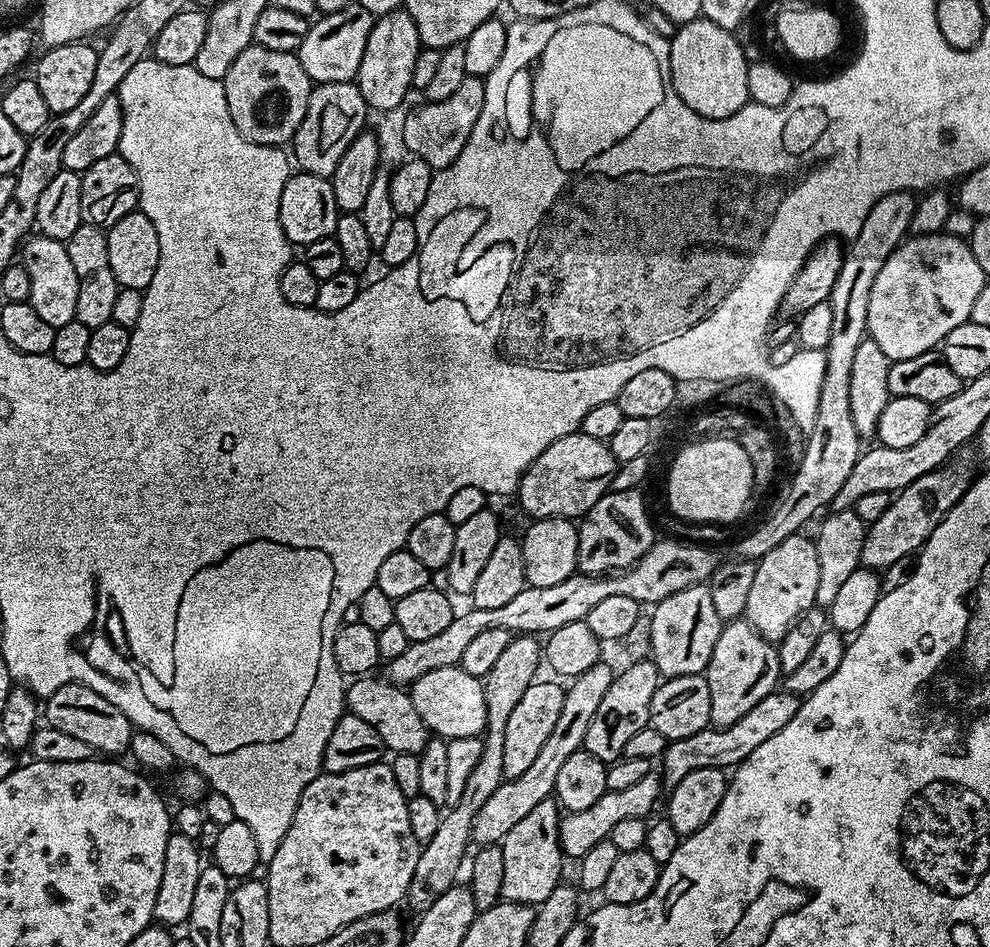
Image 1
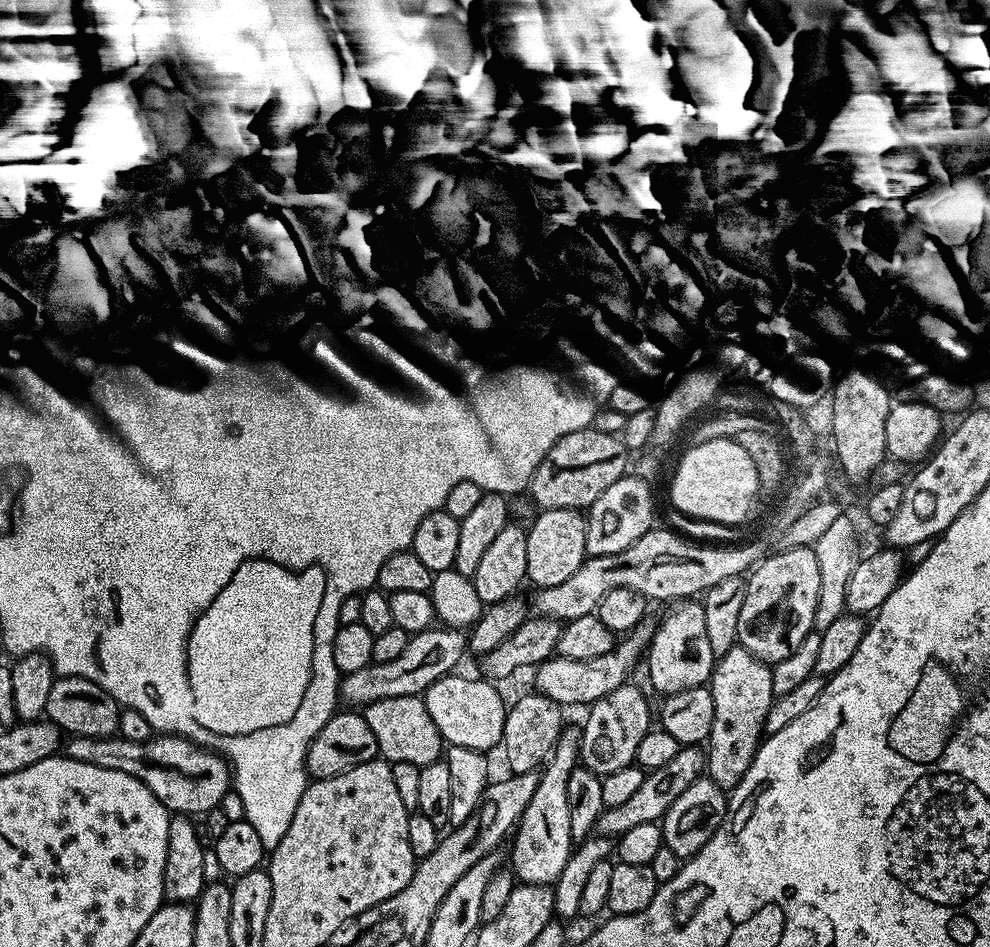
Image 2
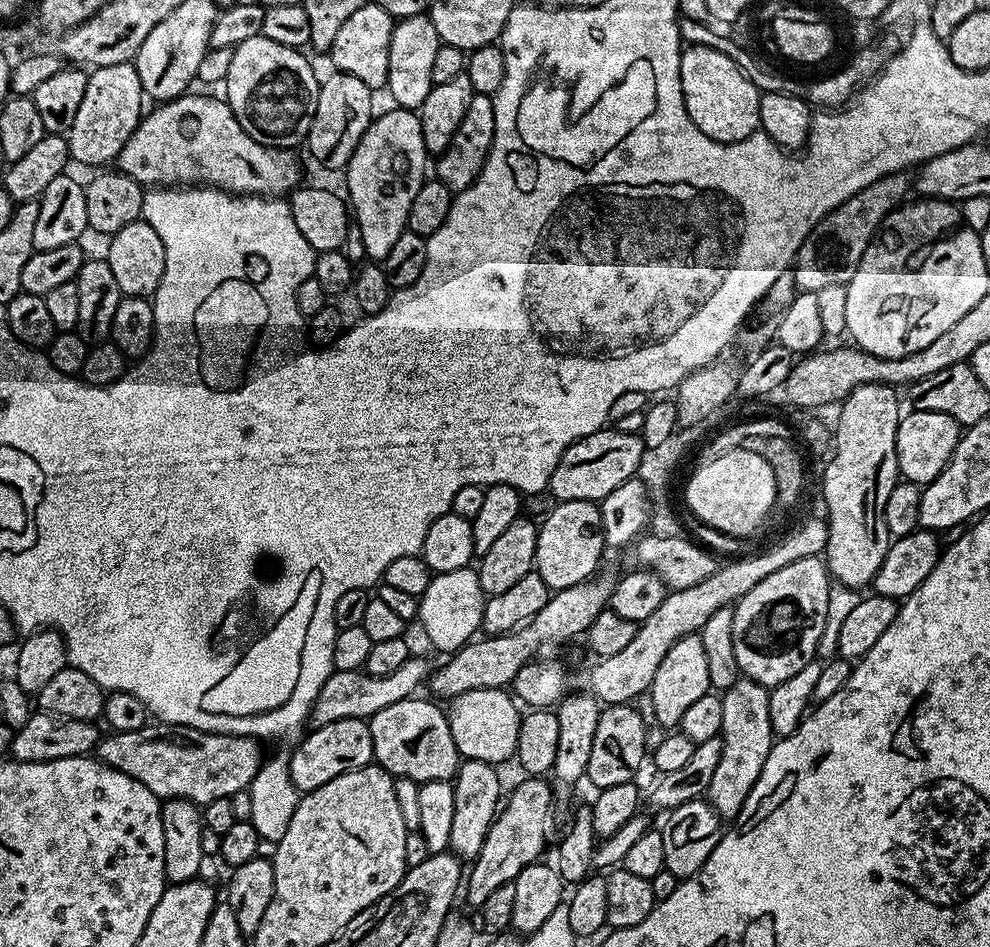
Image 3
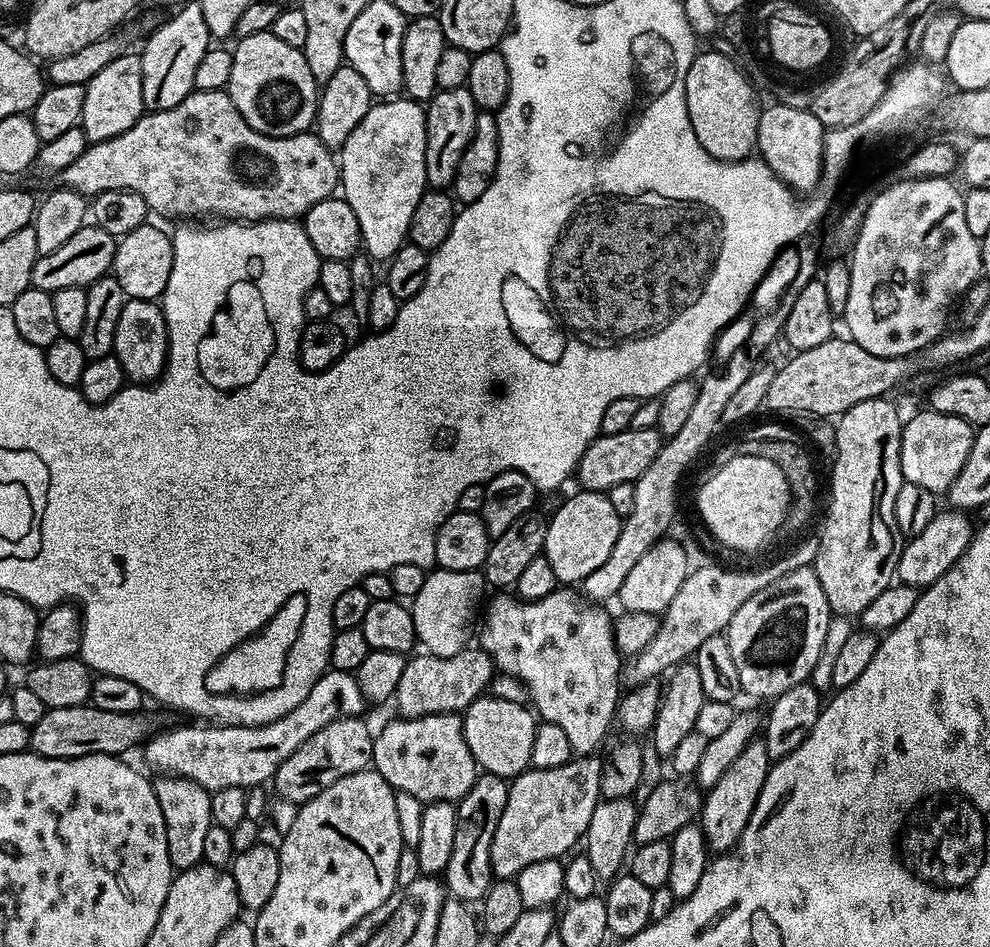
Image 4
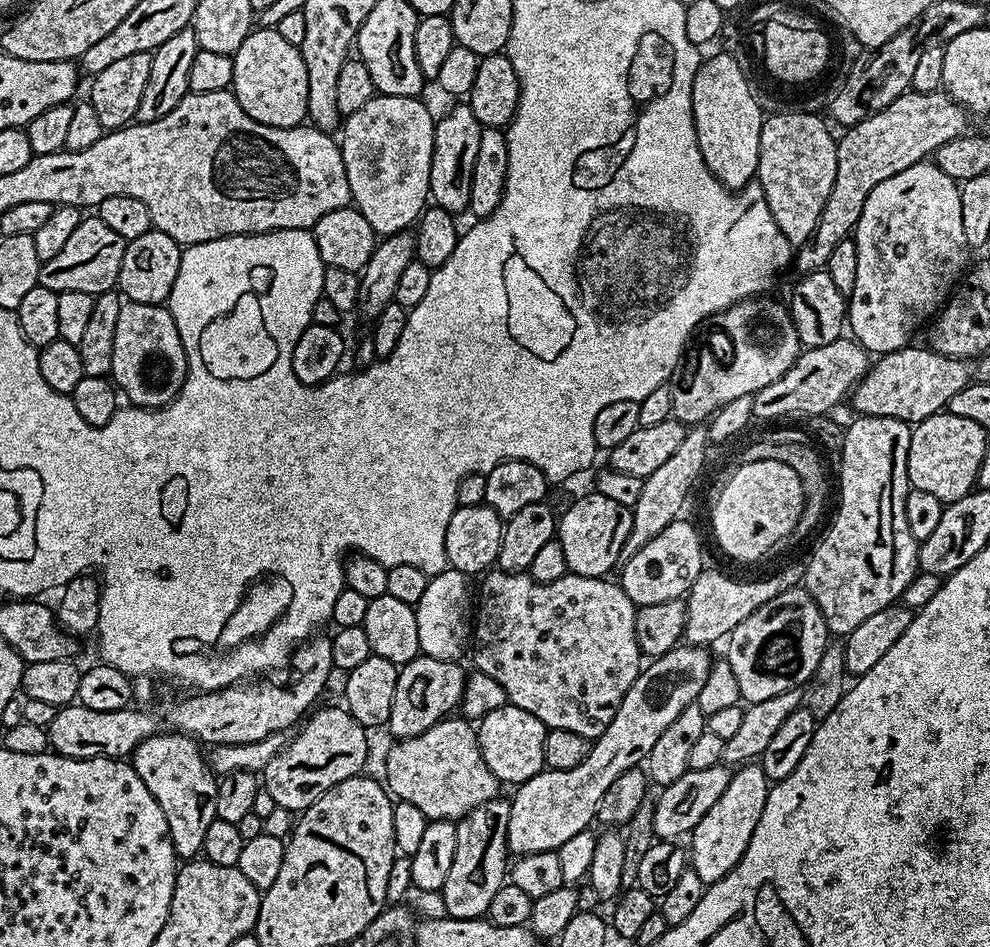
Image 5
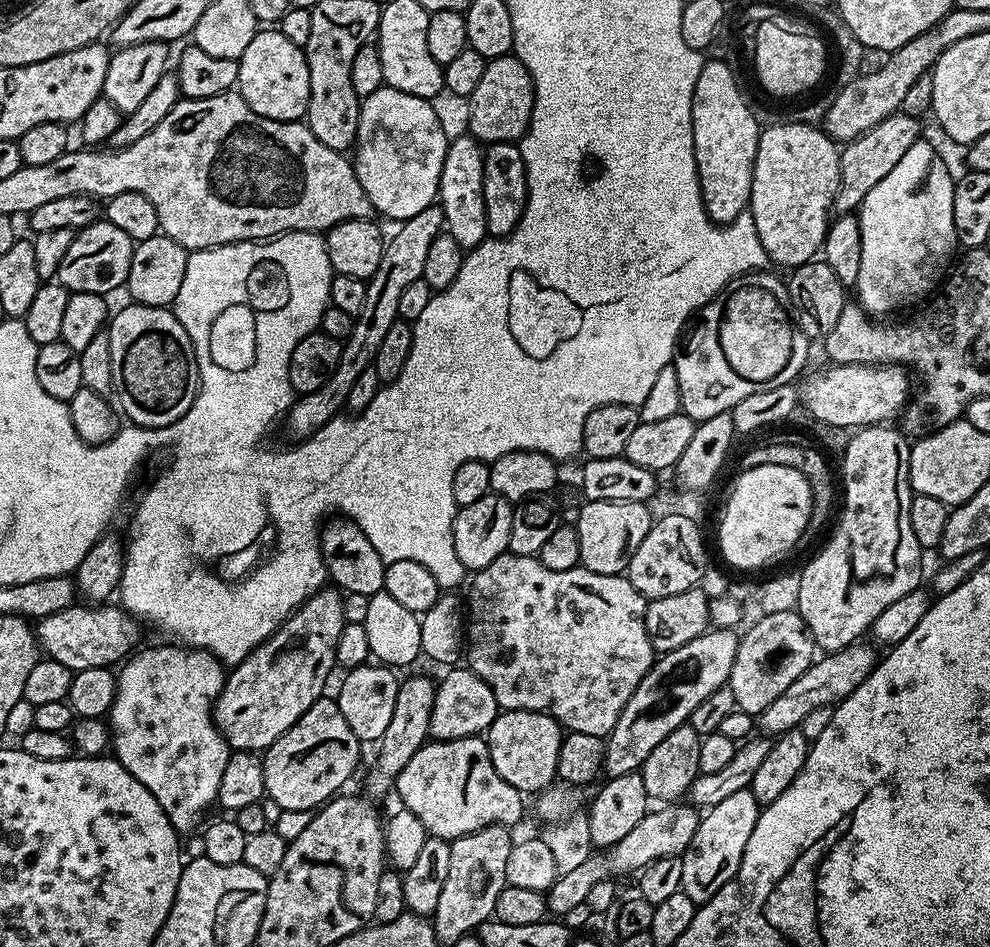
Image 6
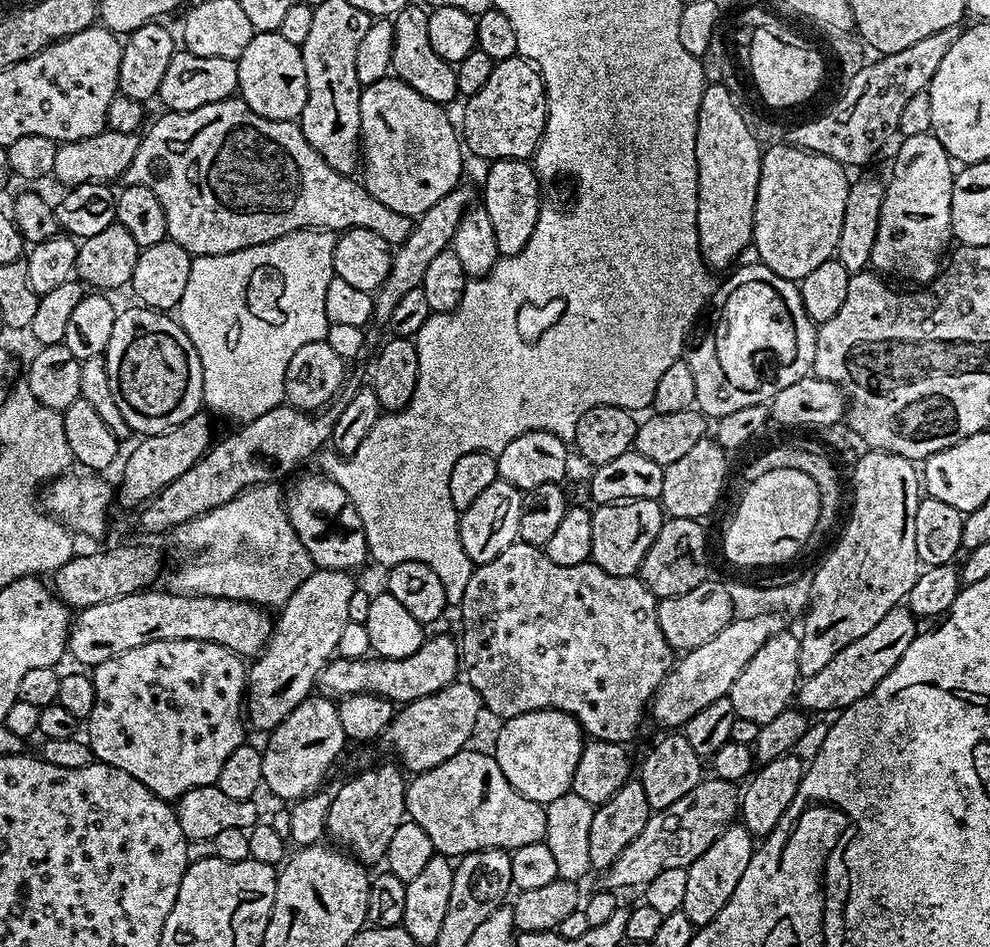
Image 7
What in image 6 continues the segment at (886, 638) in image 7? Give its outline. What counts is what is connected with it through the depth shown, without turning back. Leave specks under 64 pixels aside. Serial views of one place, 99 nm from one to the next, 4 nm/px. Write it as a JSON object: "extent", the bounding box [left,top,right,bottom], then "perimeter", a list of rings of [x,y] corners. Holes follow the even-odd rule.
{"extent":[759,642,878,738],"perimeter":[[[857,642],[849,648],[821,655],[799,678],[794,678],[794,682],[790,682],[790,686],[786,686],[786,690],[782,690],[782,694],[778,694],[778,698],[774,698],[774,702],[770,702],[770,706],[766,706],[764,712],[760,713],[759,731],[761,728],[764,731],[761,733],[768,738],[775,738],[783,732],[797,731],[806,714],[819,707],[835,706],[847,698],[855,688],[862,686],[864,679],[875,670],[878,663],[878,655],[876,656],[875,652],[877,649],[871,643],[864,643]]]}

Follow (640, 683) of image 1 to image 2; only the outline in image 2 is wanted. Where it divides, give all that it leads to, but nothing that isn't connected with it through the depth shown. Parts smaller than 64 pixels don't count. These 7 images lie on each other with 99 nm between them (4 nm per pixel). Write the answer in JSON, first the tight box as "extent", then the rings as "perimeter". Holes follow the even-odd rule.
{"extent":[583,691,650,782],"perimeter":[[[635,691],[614,694],[606,702],[596,705],[587,713],[586,750],[583,771],[591,779],[603,782],[637,767],[642,754],[642,742],[650,735],[648,712]]]}

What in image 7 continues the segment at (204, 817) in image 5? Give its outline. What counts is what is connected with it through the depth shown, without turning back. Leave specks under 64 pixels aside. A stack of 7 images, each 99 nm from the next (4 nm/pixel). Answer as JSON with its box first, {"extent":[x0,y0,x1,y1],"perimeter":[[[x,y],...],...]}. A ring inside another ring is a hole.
{"extent":[86,640,248,802],"perimeter":[[[205,640],[146,642],[138,650],[126,650],[126,654],[95,665],[90,675],[94,706],[86,721],[86,743],[92,747],[93,757],[101,764],[126,770],[161,800],[176,802],[191,788],[215,785],[224,759],[245,743],[242,709],[248,668],[242,657],[226,646]]]}

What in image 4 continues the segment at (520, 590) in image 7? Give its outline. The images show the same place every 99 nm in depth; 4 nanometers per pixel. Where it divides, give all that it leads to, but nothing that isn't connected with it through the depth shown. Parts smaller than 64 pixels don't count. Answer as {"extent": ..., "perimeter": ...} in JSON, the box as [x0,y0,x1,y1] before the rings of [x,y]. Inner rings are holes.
{"extent":[478,586,622,753],"perimeter":[[[568,586],[557,587],[556,591],[546,594],[546,598],[537,600],[522,600],[515,594],[496,594],[488,602],[478,628],[479,647],[503,675],[516,676],[522,681],[535,715],[545,724],[559,726],[566,738],[570,738],[573,753],[595,753],[608,727],[617,719],[622,699],[622,657],[614,642],[613,617],[600,609],[603,607],[586,602],[579,591]]]}

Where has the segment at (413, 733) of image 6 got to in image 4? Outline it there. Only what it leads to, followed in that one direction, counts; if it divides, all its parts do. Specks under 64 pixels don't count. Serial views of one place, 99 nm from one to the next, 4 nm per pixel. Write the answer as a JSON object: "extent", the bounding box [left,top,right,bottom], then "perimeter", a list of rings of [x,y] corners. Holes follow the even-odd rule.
{"extent":[394,646,494,720],"perimeter":[[[467,646],[450,657],[431,654],[413,655],[402,670],[394,705],[401,717],[413,720],[419,716],[439,716],[441,712],[463,713],[476,699],[489,691],[494,675],[494,665],[479,646]]]}

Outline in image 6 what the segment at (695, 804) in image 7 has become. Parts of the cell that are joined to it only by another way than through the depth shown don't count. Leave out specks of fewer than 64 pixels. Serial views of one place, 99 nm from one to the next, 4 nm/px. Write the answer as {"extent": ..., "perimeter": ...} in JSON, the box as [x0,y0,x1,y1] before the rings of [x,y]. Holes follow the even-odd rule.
{"extent":[546,802,702,918],"perimeter":[[[684,802],[677,803],[675,806],[657,808],[660,808],[657,812],[656,809],[649,811],[644,820],[638,822],[638,826],[634,826],[634,830],[630,830],[630,834],[626,834],[626,838],[622,838],[622,842],[618,842],[611,850],[593,851],[582,866],[576,867],[569,873],[560,873],[556,877],[554,886],[546,893],[549,913],[563,918],[568,910],[587,901],[590,890],[594,886],[598,886],[598,882],[606,882],[616,876],[628,878],[631,877],[628,876],[631,872],[639,874],[644,871],[644,867],[653,864],[658,858],[683,857],[696,837],[702,817],[701,813],[695,807]]]}

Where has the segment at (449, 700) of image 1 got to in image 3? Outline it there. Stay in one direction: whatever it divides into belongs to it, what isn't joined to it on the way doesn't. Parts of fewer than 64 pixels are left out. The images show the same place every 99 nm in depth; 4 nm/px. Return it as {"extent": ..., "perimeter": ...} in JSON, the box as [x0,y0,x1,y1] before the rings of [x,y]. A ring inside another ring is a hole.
{"extent":[446,689,522,766],"perimeter":[[[505,689],[466,690],[466,694],[451,697],[449,704],[452,705],[447,705],[446,711],[450,734],[464,760],[481,760],[500,766],[503,760],[511,761],[515,757],[522,712],[521,709],[516,709],[517,701]]]}

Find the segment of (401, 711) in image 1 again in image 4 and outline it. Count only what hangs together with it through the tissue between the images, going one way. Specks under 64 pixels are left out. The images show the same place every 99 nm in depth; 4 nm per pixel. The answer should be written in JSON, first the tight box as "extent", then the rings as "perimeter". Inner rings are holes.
{"extent":[371,712,478,805],"perimeter":[[[441,712],[439,716],[419,716],[413,720],[395,719],[381,732],[375,733],[372,741],[371,767],[378,774],[382,774],[382,778],[386,778],[386,782],[393,790],[414,794],[414,798],[418,798],[423,805],[443,800],[459,802],[474,786],[478,775],[476,759],[470,754],[470,746],[466,746],[463,719],[450,712]]]}

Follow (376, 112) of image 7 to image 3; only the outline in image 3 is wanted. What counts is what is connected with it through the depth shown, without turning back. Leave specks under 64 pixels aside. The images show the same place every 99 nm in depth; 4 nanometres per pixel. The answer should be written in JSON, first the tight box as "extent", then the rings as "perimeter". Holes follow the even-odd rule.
{"extent":[346,106,430,262],"perimeter":[[[399,106],[389,107],[389,112],[384,112],[375,117],[368,129],[362,134],[354,154],[348,159],[346,175],[348,175],[347,199],[350,201],[350,212],[354,217],[354,224],[362,230],[362,242],[365,243],[365,254],[372,262],[383,262],[386,254],[394,247],[394,242],[405,232],[408,227],[410,206],[424,185],[426,173],[424,167],[429,167],[430,154],[424,148],[422,126],[420,117],[415,111]]]}

